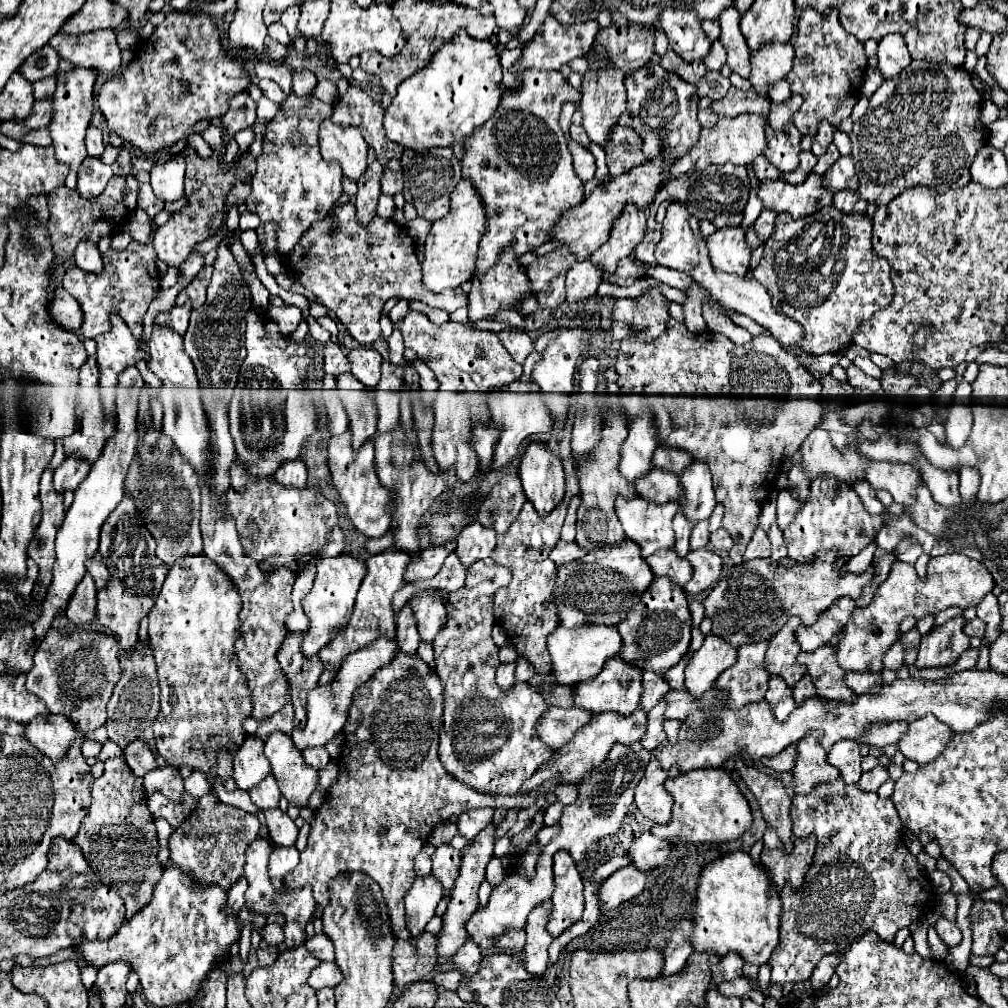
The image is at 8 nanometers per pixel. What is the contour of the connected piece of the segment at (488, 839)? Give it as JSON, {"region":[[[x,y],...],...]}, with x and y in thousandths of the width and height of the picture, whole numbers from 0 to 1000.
{"region":[[[485,817],[481,823],[477,823],[477,827],[473,827],[469,839],[465,843],[461,843],[459,847],[459,857],[457,857],[457,865],[455,871],[451,873],[451,879],[447,883],[447,893],[443,897],[443,905],[439,909],[439,925],[436,927],[436,956],[445,954],[445,950],[457,940],[457,935],[463,933],[461,927],[461,915],[469,909],[469,905],[473,903],[473,885],[477,875],[481,873],[481,859],[485,857],[485,853],[489,851],[489,841],[491,841],[491,819]]]}

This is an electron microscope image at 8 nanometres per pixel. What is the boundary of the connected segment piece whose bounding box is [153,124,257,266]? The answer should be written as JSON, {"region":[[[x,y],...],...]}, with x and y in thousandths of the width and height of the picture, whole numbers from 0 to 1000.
{"region":[[[208,123],[201,133],[202,139],[211,148],[211,153],[207,157],[199,157],[189,145],[184,147],[182,155],[186,161],[186,171],[184,171],[184,196],[186,196],[186,204],[182,204],[178,210],[170,212],[170,216],[158,224],[152,232],[152,244],[156,250],[156,256],[162,258],[168,264],[180,264],[186,254],[189,252],[189,248],[193,246],[193,242],[215,234],[219,222],[223,220],[223,204],[225,204],[225,192],[229,190],[231,185],[235,185],[237,181],[247,181],[253,173],[253,157],[249,151],[239,153],[237,157],[237,165],[223,171],[217,167],[218,149],[220,144],[220,134],[218,129]]]}

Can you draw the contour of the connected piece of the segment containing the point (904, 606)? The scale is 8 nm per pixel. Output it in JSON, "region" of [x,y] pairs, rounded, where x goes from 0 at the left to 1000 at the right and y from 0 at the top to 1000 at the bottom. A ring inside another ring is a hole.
{"region":[[[938,550],[924,554],[920,560],[920,571],[912,573],[906,560],[886,558],[882,573],[870,583],[866,595],[858,603],[848,603],[842,617],[834,623],[834,633],[828,641],[830,659],[838,665],[876,665],[876,649],[882,645],[886,637],[890,637],[890,625],[896,613],[907,611],[909,616],[920,609],[929,611],[943,601],[953,605],[961,601],[969,601],[977,589],[985,585],[985,573],[979,563],[957,550]]]}

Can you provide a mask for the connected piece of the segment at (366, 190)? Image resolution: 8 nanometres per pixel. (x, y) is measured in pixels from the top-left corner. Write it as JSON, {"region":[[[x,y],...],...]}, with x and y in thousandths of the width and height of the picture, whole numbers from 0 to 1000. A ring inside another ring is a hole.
{"region":[[[372,159],[370,163],[364,165],[362,173],[354,179],[354,194],[352,194],[352,206],[354,206],[354,218],[356,222],[364,224],[372,216],[372,204],[378,192],[378,169],[380,165]]]}

